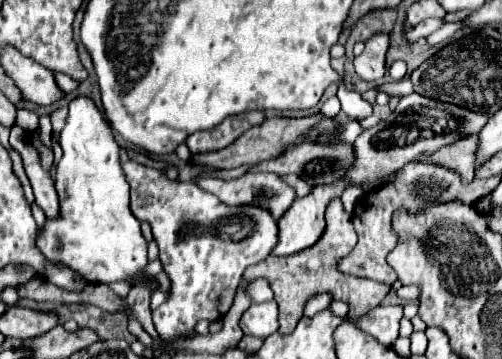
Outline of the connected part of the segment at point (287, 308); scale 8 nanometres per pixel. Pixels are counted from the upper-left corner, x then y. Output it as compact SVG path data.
M338 198L338 200L332 200L328 204L328 208L326 208L326 230L312 248L306 248L306 250L296 252L294 256L286 256L286 258L268 256L266 260L246 268L242 278L246 282L252 282L256 278L266 278L268 280L268 284L274 292L274 300L278 302L278 310L280 310L278 332L282 332L282 334L292 334L294 332L294 326L304 316L306 302L316 294L330 294L334 300L346 302L350 306L348 318L356 322L362 316L366 316L372 308L382 304L382 300L390 292L390 286L386 286L382 282L376 282L376 280L368 280L368 278L348 276L348 274L342 274L338 270L338 262L354 248L354 244L356 244L356 232L354 232L352 220L344 212L342 202Z

